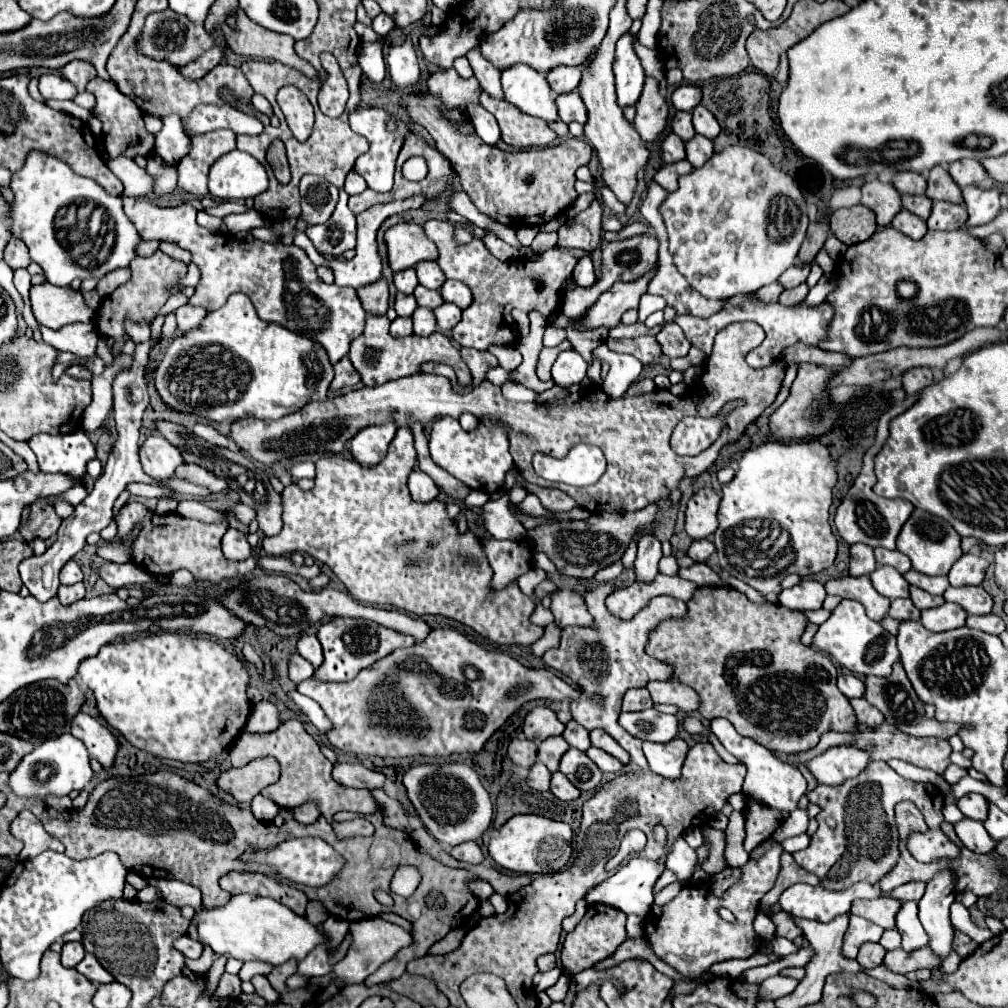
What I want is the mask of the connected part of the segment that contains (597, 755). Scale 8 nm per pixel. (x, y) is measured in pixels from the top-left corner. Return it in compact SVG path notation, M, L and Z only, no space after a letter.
M588 748L586 750L586 754L592 758L592 762L602 770L602 772L620 772L622 770L622 764L616 760L616 758L612 758L610 754L606 754L606 752L602 752L600 748Z

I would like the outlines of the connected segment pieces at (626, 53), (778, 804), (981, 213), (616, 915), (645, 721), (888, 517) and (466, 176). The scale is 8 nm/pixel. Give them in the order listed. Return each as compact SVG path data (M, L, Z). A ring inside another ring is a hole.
M624 34L616 42L616 52L614 52L614 78L616 78L616 96L618 96L618 106L634 106L642 94L644 86L644 68L634 54L632 48L632 36Z
M724 718L712 720L712 732L722 742L722 746L730 754L734 754L740 762L744 762L744 766L748 768L746 780L744 780L744 794L748 794L750 798L754 798L754 800L758 800L758 802L762 802L762 804L766 804L770 808L776 808L776 810L786 810L786 812L796 810L800 796L806 792L806 780L794 766L784 764L770 750L756 744L754 740L750 740L746 736L740 736L736 732L736 728Z
M968 186L962 194L968 208L968 226L988 224L1000 212L1000 192L996 188L984 190L978 186Z
M606 904L590 906L588 912L584 914L584 918L574 928L574 932L570 932L564 940L562 954L560 954L562 964L564 964L564 972L574 976L586 968L592 968L596 962L610 958L624 940L628 940L626 914L622 914L620 910L614 910L612 906L606 906Z
M654 708L642 712L622 712L620 724L632 736L650 742L670 742L678 736L678 718Z
M878 436L876 438L876 444L866 452L864 456L864 466L862 466L862 472L860 476L856 478L854 486L848 490L844 502L838 506L838 512L836 512L836 528L838 528L838 534L848 542L848 544L868 544L872 548L876 546L882 546L882 548L888 548L888 550L894 550L896 548L896 536L900 534L900 528L904 526L904 522L910 518L914 506L912 502L906 502L902 498L898 500L888 500L888 498L882 498L878 494L874 494L874 484L876 484L876 474L874 474L874 454L880 450L880 446L884 444L884 438L886 436Z
M430 92L406 94L400 98L400 106L406 108L414 122L430 132L436 148L446 158L450 158L452 166L458 172L462 190L470 196L470 200L482 214L510 228L522 228L524 224L540 226L554 220L560 212L568 210L578 198L578 192L574 190L574 172L580 166L588 166L592 158L592 146L588 142L568 138L558 146L542 150L502 152L496 146L488 146L478 134L462 134L458 126L468 120L466 110L446 108Z

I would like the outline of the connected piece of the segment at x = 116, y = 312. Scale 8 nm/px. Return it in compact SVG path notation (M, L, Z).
M156 252L150 258L134 258L134 262L130 262L130 270L132 270L132 278L120 286L118 290L114 290L110 296L104 298L102 306L96 310L96 328L102 336L108 338L116 338L114 344L114 356L118 356L118 348L126 342L126 334L124 334L124 320L132 318L132 320L148 320L152 316L156 316L156 312L164 306L164 302L168 300L168 292L176 280L184 278L186 274L186 264L172 260L170 256L166 256L164 252Z

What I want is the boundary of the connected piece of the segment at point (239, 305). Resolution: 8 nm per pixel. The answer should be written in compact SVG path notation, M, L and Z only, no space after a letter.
M232 294L222 308L208 312L198 328L190 330L190 334L176 336L168 344L160 364L156 366L154 386L162 402L172 410L182 414L196 414L208 418L210 422L236 422L242 418L278 420L300 410L314 396L322 396L322 400L326 400L332 378L334 368L326 350L318 346L318 342L306 336L298 336L280 324L268 324L260 320L254 304L246 294Z

